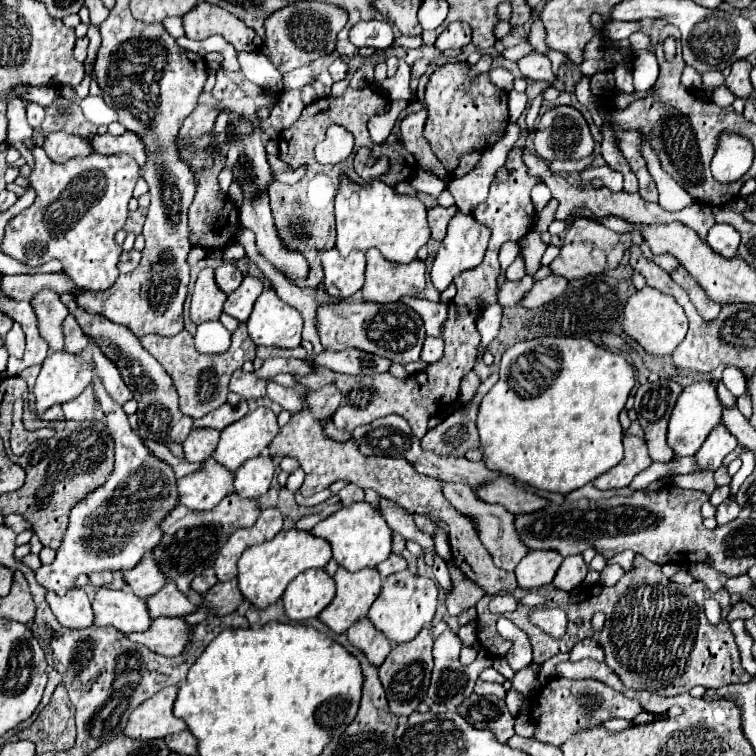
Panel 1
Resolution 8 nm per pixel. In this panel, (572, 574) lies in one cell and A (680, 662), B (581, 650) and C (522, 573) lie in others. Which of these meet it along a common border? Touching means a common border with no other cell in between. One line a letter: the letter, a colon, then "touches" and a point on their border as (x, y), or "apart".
A: touches (559, 588)
B: apart
C: touches (557, 569)

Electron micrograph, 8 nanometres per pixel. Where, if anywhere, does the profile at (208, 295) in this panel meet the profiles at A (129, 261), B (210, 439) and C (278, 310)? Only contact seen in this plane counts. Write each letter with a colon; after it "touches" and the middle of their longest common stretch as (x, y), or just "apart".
A: apart
B: apart
C: apart

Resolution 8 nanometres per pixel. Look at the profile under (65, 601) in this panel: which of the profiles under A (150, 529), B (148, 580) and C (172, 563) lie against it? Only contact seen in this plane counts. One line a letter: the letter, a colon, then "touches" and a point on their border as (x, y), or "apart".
A: touches (63, 594)
B: apart
C: apart

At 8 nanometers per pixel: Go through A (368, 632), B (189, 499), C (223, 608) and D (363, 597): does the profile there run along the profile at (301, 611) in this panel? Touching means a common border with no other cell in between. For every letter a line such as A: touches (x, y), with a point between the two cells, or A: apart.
A: apart
B: apart
C: apart
D: touches (332, 599)

